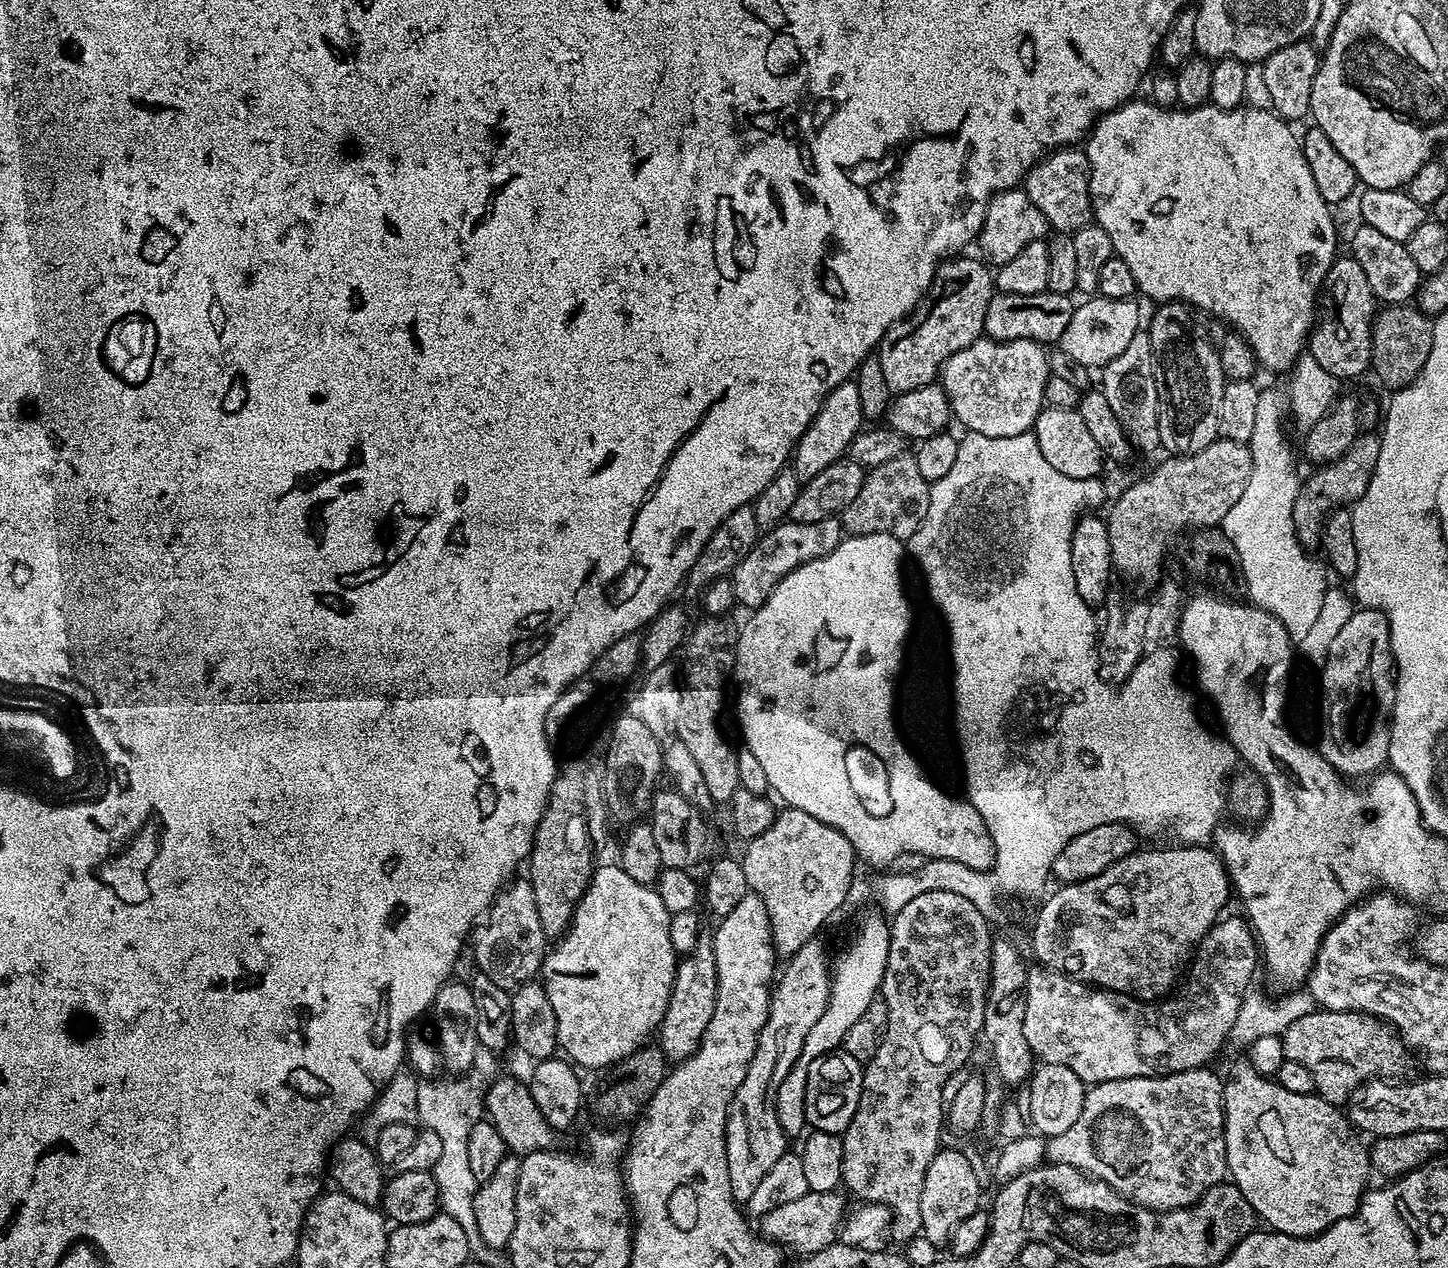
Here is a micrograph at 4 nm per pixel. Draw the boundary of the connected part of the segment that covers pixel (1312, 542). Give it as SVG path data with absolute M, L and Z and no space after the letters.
M1357 435L1355 442L1334 462L1317 467L1316 472L1307 481L1301 483L1294 498L1294 530L1298 542L1306 550L1321 547L1324 524L1336 509L1347 509L1366 494L1366 486L1370 486L1370 478L1374 474L1374 466L1378 466L1380 453L1380 437Z

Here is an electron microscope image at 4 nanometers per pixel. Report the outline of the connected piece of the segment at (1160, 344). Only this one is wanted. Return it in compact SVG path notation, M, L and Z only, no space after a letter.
M1164 302L1159 305L1160 308L1152 316L1152 321L1147 321L1146 331L1152 340L1153 354L1158 358L1158 371L1156 374L1157 382L1157 398L1158 398L1158 430L1160 431L1160 443L1164 448L1168 447L1169 453L1179 454L1182 456L1194 455L1198 451L1205 450L1211 443L1218 439L1218 406L1222 403L1222 390L1226 383L1226 377L1222 366L1220 365L1220 354L1215 348L1211 348L1205 340L1198 338L1195 332L1192 331L1193 317L1188 316L1189 309L1180 302Z

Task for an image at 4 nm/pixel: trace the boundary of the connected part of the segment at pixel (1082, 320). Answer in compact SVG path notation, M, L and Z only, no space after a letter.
M1096 294L1085 300L1088 300L1085 304L1077 303L1073 307L1070 326L1066 326L1058 348L1059 351L1070 354L1074 362L1086 366L1089 370L1100 370L1112 359L1117 358L1129 345L1130 338L1141 331L1140 308L1135 299L1115 300Z

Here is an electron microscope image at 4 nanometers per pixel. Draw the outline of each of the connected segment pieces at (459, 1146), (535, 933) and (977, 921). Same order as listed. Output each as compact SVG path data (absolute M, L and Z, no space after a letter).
M481 1047L463 1077L455 1079L458 1081L436 1082L434 1078L419 1081L417 1123L434 1131L442 1141L442 1155L432 1169L433 1176L440 1176L440 1172L444 1172L444 1176L468 1176L470 1162L466 1143L471 1130L485 1117L484 1097L498 1076L497 1058L495 1051Z
M516 878L501 888L488 911L472 926L470 944L474 948L479 971L495 985L507 990L535 981L546 955L546 937L538 919L534 890L527 878Z
M930 890L929 893L919 894L918 898L911 899L906 903L902 909L898 910L896 915L893 915L890 920L890 927L888 930L888 937L890 938L890 950L888 951L888 957L886 958L886 970L884 971L884 980L880 983L880 992L882 998L886 1002L886 1010L888 1011L888 1021L886 1022L886 1030L884 1031L884 1037L882 1042L878 1046L878 1054L874 1054L874 1058L863 1065L864 1069L864 1081L862 1082L862 1090L860 1091L860 1101L858 1102L858 1110L854 1114L854 1118L850 1122L850 1126L842 1134L843 1146L842 1146L842 1158L841 1158L841 1174L843 1176L843 1187L848 1187L854 1195L857 1196L856 1200L860 1202L880 1203L885 1204L889 1208L889 1212L892 1215L892 1223L890 1229L890 1236L893 1241L900 1243L900 1246L907 1245L908 1241L913 1236L921 1235L920 1223L922 1222L922 1182L926 1182L926 1170L930 1166L930 1162L934 1162L936 1153L940 1151L942 1147L942 1141L940 1141L940 1127L943 1129L946 1124L946 1105L942 1100L942 1088L945 1083L951 1081L956 1075L955 1072L967 1062L972 1056L972 1047L976 1044L976 1036L978 1037L984 1030L984 1011L986 1010L986 994L988 993L988 971L992 963L990 962L990 950L992 949L992 941L994 939L994 933L991 932L990 922L979 913L980 904L975 901L972 896L963 896L952 894L948 890Z

